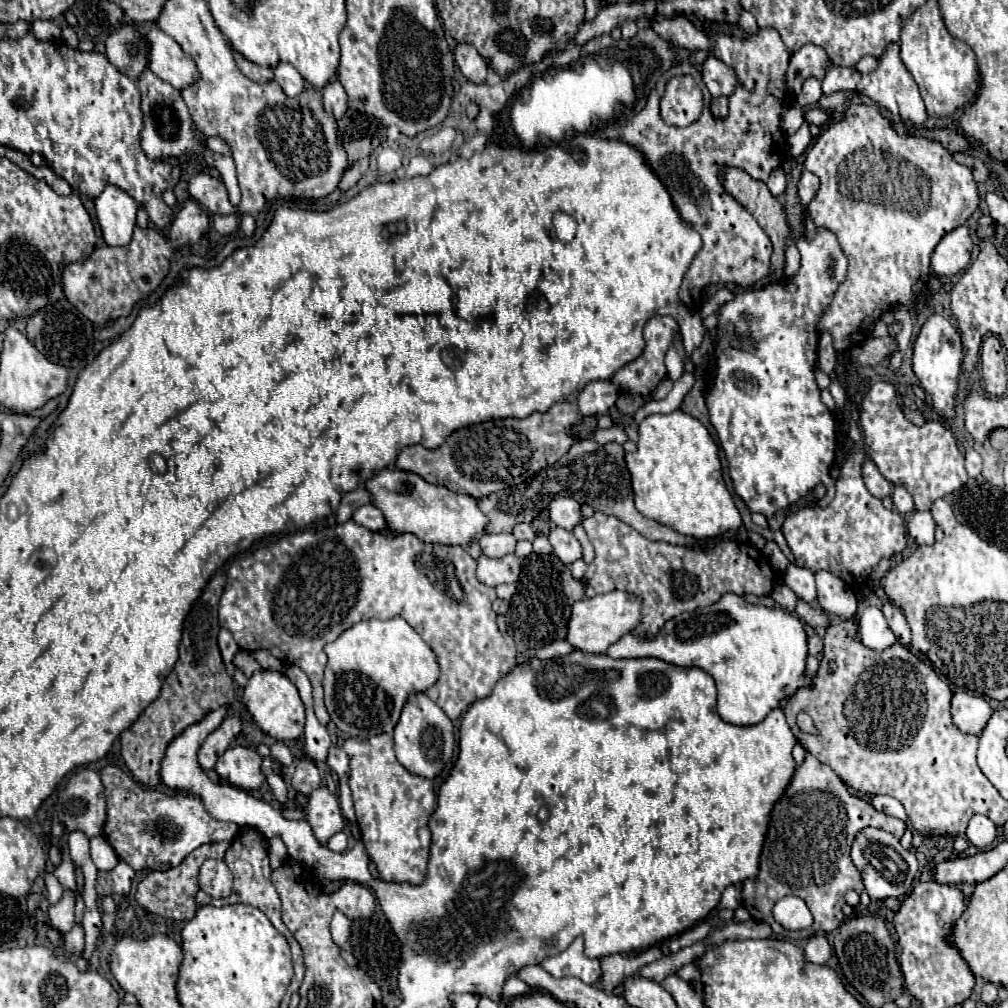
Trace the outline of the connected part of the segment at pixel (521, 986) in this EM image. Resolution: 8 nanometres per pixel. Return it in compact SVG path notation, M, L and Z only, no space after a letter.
M512 976L512 978L508 980L508 998L524 996L524 994L528 994L528 992L532 992L532 988L530 988L526 982L522 982L518 976Z

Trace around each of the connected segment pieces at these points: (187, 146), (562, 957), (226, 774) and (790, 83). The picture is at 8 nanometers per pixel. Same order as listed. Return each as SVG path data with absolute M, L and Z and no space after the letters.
M146 70L138 82L138 90L142 94L142 116L144 126L140 132L140 146L144 154L152 160L166 160L166 158L188 158L192 154L204 154L206 152L206 138L192 126L192 116L188 114L188 106L172 84L160 80L154 72Z
M580 936L562 954L546 958L542 968L556 978L574 976L584 984L596 984L602 976L600 960L592 960L584 954L584 940Z
M232 746L228 748L216 764L216 772L220 778L242 790L258 790L266 778L260 770L262 756L250 746Z
M806 44L802 46L792 58L790 66L786 70L786 88L796 96L808 76L816 76L822 80L822 76L828 72L830 58L820 46Z

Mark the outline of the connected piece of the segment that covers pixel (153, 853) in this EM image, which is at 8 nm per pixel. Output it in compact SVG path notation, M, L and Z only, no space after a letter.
M118 766L102 768L100 778L108 798L108 822L104 826L104 836L114 852L134 870L174 868L198 846L222 840L230 842L238 832L234 822L220 822L212 818L198 796L168 796L154 788L142 788L142 784Z

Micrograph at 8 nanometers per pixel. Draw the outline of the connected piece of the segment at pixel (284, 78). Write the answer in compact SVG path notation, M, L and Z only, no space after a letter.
M284 62L278 64L274 68L274 74L276 74L276 82L282 86L282 90L284 90L286 96L296 98L296 96L300 96L304 92L306 82L304 82L304 78L300 76L300 72L292 64L284 64Z

